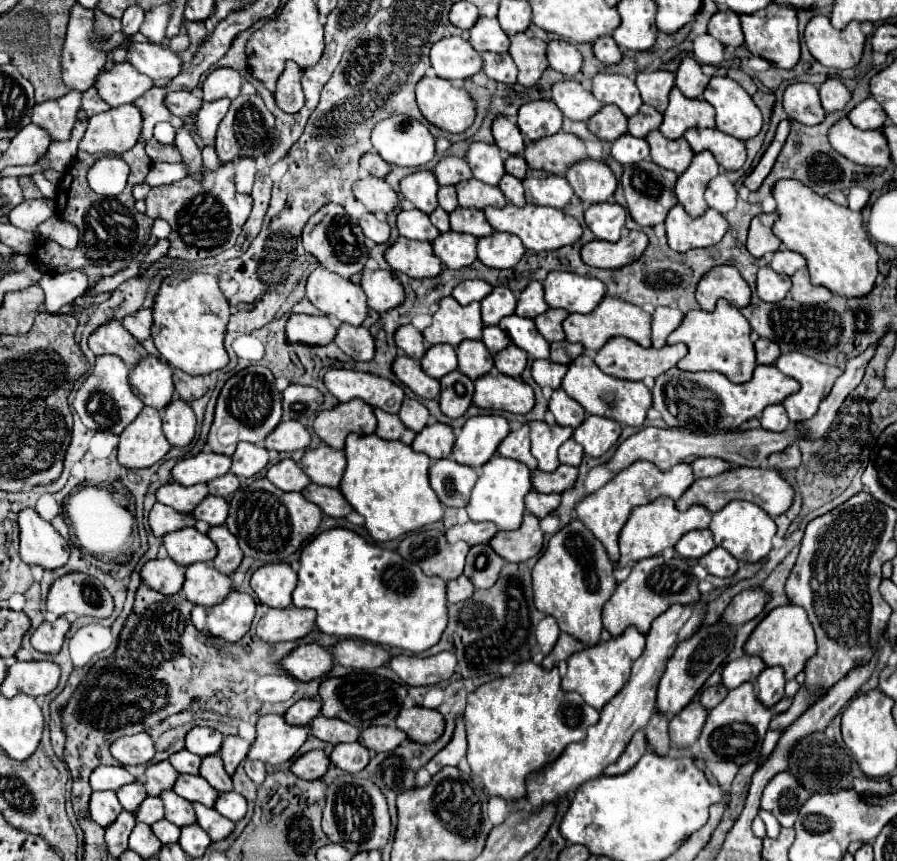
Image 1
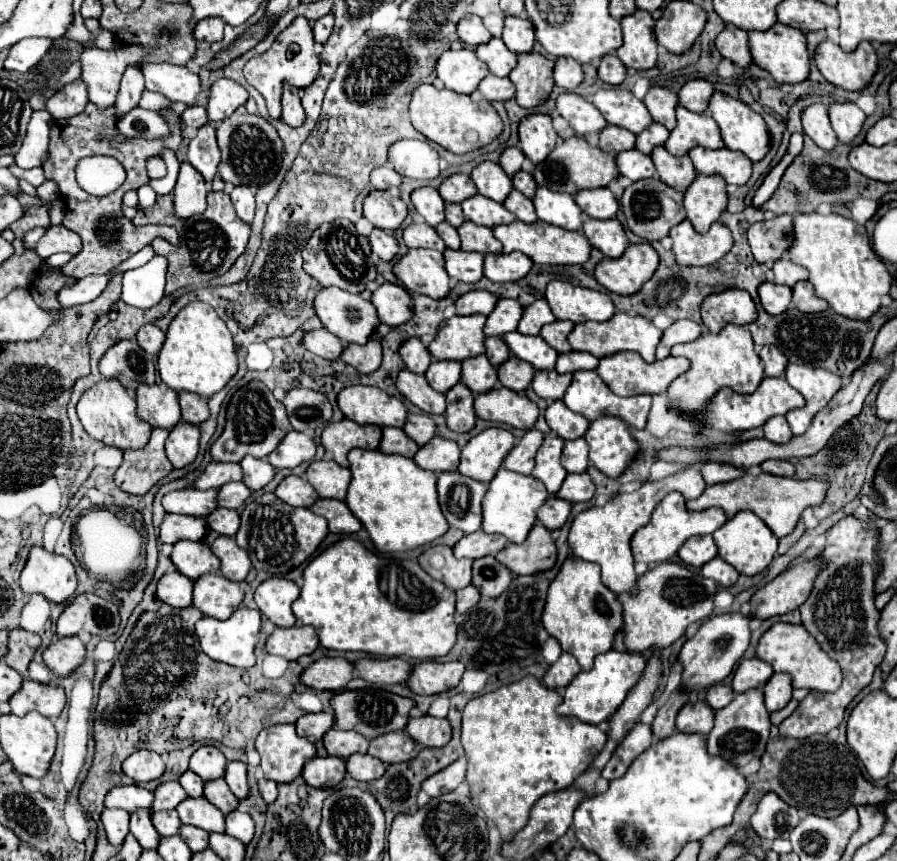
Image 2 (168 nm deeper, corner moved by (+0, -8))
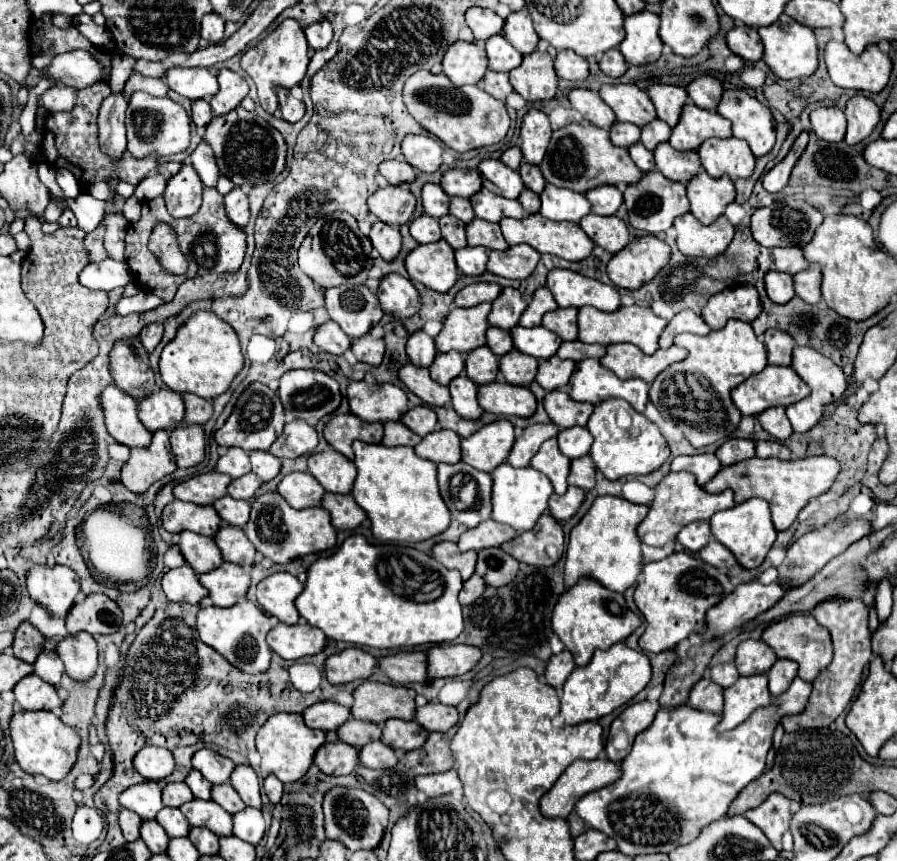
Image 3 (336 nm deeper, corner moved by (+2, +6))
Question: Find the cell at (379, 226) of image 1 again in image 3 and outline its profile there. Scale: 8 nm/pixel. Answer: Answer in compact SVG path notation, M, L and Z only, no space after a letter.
M376 222L372 226L372 232L370 232L368 238L386 262L392 262L402 248L400 230L396 226L390 226L390 224L384 224L384 222Z

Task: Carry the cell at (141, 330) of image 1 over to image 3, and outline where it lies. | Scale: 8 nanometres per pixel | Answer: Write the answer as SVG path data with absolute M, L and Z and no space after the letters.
M148 324L140 334L140 342L148 352L152 352L158 346L158 342L162 340L162 336L164 336L164 326L162 324Z

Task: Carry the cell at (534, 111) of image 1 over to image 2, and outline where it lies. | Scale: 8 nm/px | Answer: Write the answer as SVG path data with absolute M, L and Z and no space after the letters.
M528 114L518 126L520 148L534 164L540 164L556 146L558 134L552 126L552 118L546 114Z

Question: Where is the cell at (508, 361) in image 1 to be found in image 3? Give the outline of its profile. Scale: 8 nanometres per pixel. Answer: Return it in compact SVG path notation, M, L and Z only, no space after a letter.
M516 348L500 358L500 372L508 384L530 386L534 382L536 370L538 370L538 360L528 354L520 354L520 350Z

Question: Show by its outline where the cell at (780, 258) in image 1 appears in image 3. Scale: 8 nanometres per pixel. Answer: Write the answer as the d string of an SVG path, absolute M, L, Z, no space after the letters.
M774 248L774 264L778 272L786 272L786 274L798 274L800 270L808 268L808 260L804 258L800 248Z

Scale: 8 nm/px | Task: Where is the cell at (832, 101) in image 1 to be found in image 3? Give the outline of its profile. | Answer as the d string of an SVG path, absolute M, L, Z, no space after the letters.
M854 96L848 100L844 114L848 120L848 132L846 132L846 144L856 146L862 140L866 140L874 128L880 122L880 106L876 106L870 98Z

